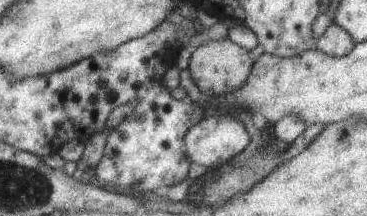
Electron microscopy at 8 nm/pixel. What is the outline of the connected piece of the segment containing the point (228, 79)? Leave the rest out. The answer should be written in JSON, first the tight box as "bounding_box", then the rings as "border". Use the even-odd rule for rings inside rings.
{"bounding_box":[187,38,252,97],"border":[[[226,38],[208,41],[192,49],[187,70],[200,92],[222,97],[244,85],[250,75],[252,64],[249,52]]]}

